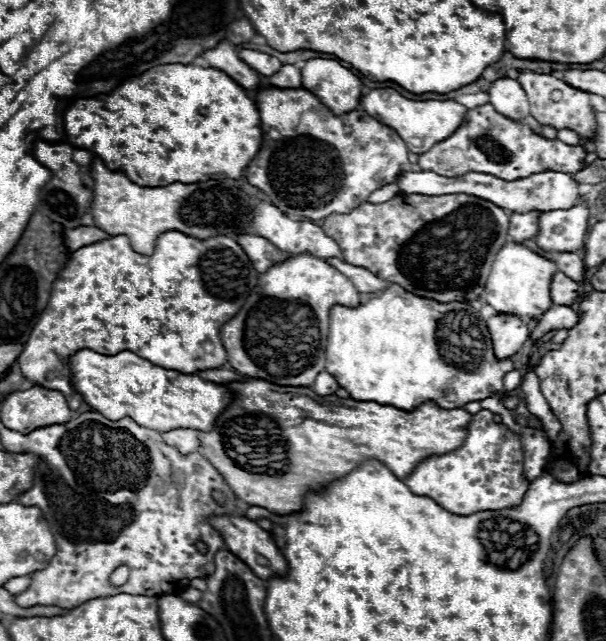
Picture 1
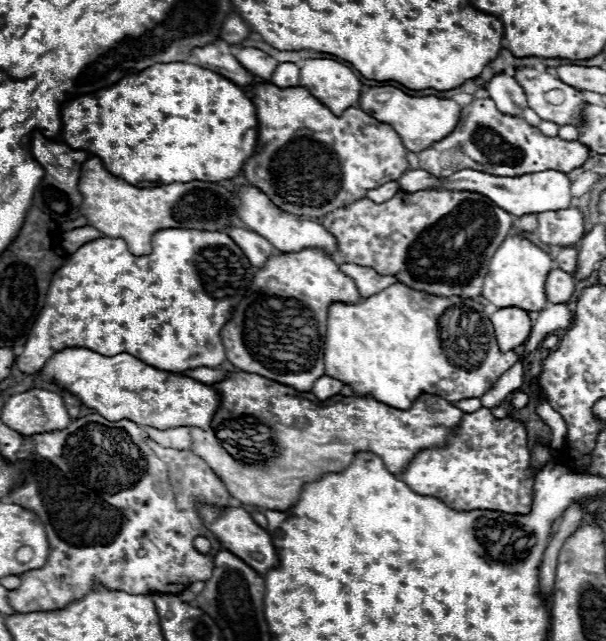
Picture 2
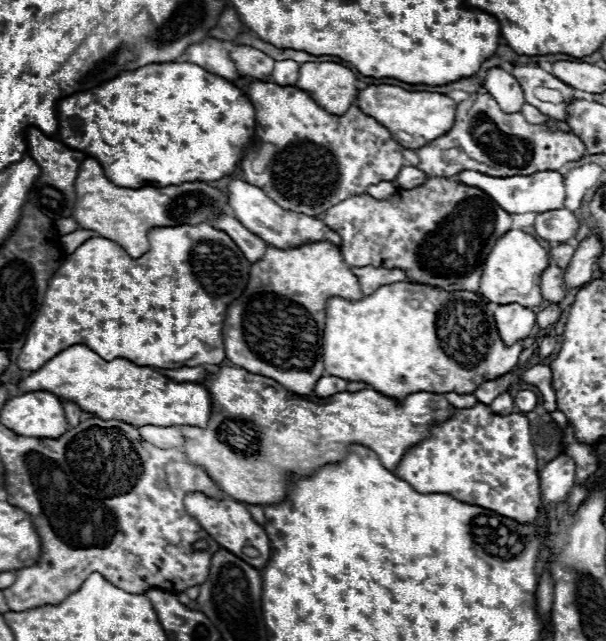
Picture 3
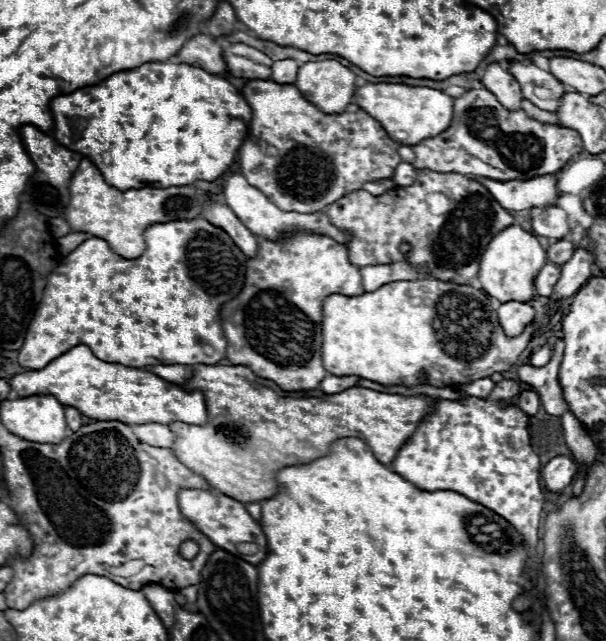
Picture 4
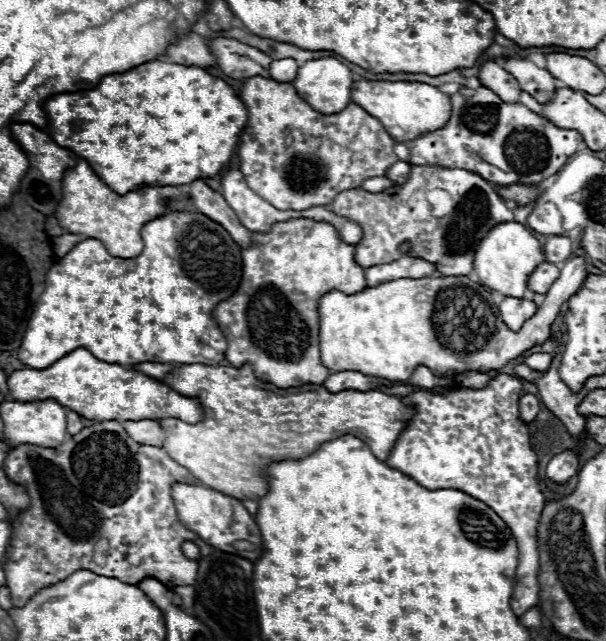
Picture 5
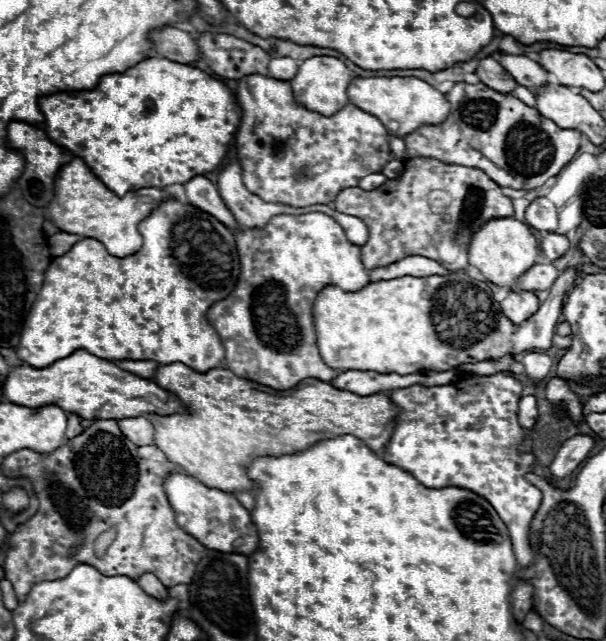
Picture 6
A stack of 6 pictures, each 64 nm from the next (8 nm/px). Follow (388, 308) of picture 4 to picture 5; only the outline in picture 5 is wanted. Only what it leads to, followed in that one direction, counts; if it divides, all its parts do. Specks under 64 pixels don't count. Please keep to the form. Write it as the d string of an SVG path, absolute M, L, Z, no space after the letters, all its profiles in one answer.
M570 258L564 262L558 280L550 286L546 300L540 304L538 312L524 322L518 332L512 332L504 320L498 316L496 306L488 306L484 298L484 286L472 282L468 276L436 276L436 278L400 278L392 282L378 284L374 288L364 288L356 294L344 294L340 290L330 290L318 300L320 318L321 360L330 372L356 370L366 372L366 376L382 376L388 380L408 380L418 366L430 368L436 376L460 374L466 370L498 368L498 358L518 358L532 346L542 346L550 338L552 322L558 318L562 304L580 288L588 276L588 258Z

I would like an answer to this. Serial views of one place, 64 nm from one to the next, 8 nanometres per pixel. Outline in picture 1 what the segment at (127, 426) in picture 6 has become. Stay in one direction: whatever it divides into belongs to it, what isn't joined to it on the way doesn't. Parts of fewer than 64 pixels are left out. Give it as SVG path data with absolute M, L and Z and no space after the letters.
M176 428L176 430L168 430L160 434L162 440L168 446L174 446L178 452L182 454L190 454L198 450L198 438L196 438L196 430L190 428Z

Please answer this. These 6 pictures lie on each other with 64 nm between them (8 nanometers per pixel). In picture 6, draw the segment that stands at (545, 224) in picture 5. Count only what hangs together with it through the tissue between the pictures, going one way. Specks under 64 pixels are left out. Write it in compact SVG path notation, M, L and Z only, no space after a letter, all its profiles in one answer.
M546 196L536 198L526 208L526 224L532 226L532 228L536 228L536 230L556 232L556 228L558 228L558 212L556 212L556 206Z

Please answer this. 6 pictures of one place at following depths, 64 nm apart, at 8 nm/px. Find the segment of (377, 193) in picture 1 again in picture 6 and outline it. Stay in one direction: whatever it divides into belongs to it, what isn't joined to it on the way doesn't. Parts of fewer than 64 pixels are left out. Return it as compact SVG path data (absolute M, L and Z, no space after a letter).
M368 174L368 176L364 176L364 178L358 182L358 186L360 186L362 190L374 190L374 188L382 186L384 182L386 182L386 176L384 176L384 174Z

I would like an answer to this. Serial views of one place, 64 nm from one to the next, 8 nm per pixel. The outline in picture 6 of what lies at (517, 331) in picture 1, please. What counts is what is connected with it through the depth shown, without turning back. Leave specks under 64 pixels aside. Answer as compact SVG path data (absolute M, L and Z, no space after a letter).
M522 290L522 292L510 292L500 302L500 308L502 308L502 312L506 312L506 316L510 316L510 320L514 320L514 324L520 324L522 320L526 320L534 312L538 312L540 302L534 292Z

